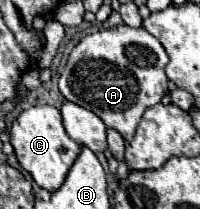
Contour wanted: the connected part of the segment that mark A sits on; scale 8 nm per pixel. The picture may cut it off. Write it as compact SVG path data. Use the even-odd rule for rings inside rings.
M121 24L81 38L71 50L59 76L59 90L65 100L91 110L107 124L107 128L117 130L127 142L131 142L143 112L149 106L159 104L169 92L169 80L165 76L167 62L169 56L155 36L145 28Z

